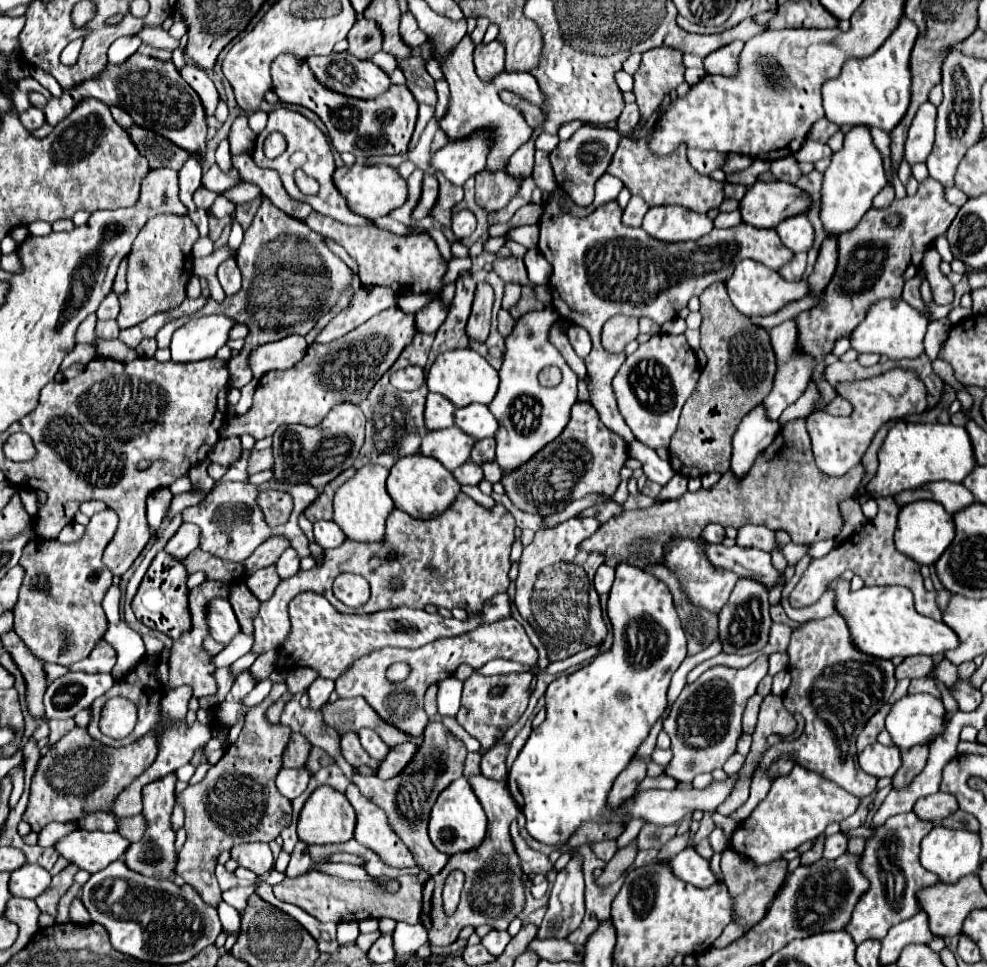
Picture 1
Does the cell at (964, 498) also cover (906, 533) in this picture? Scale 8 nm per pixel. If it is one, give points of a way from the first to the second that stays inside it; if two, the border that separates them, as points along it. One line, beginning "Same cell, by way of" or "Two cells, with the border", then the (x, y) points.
Two cells, with the border (911, 502), (919, 500), (939, 502), (949, 514), (953, 515)

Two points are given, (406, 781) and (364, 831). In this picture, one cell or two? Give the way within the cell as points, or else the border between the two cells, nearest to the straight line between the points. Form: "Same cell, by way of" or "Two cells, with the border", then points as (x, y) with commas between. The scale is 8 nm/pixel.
Two cells, with the border (352, 783), (359, 787), (361, 794), (367, 800), (374, 802), (385, 811), (391, 828), (397, 833), (403, 844), (407, 845), (418, 866)

